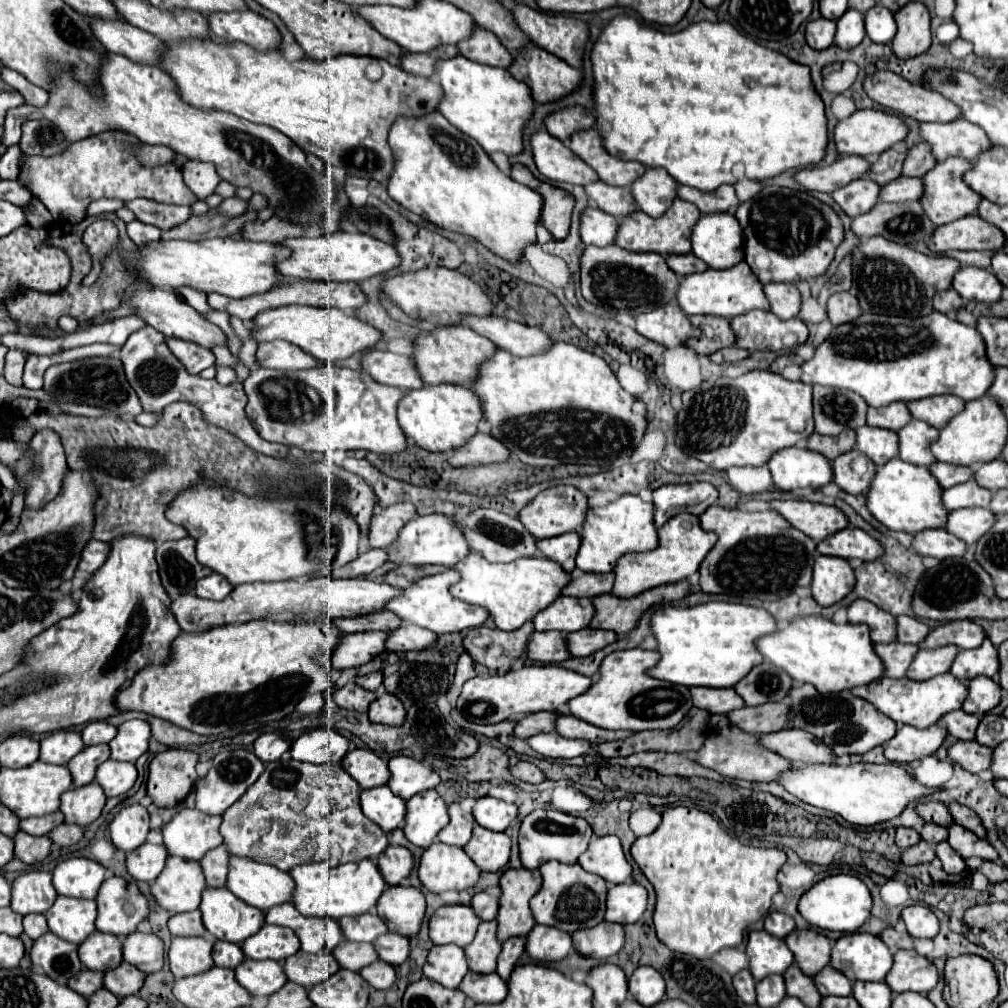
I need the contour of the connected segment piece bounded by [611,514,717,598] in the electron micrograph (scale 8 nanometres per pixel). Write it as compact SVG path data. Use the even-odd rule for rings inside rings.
M679 514L671 520L667 520L659 528L659 546L649 552L633 552L633 554L623 554L615 568L615 584L611 594L615 596L637 596L647 588L655 588L659 584L669 584L669 582L679 582L697 572L699 564L707 556L707 552L713 548L717 542L717 536L713 532L703 532L699 528L699 518L693 514Z

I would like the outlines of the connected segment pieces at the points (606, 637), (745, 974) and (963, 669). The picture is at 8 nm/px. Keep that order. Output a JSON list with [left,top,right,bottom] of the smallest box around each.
[[565,628,617,656],[733,970,755,1004],[949,640,999,682]]

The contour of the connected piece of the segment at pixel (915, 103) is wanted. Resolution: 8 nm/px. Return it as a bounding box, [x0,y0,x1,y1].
[863,70,961,122]

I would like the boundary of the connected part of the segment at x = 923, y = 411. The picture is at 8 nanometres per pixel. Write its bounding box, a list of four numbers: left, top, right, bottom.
[907,394,965,430]

